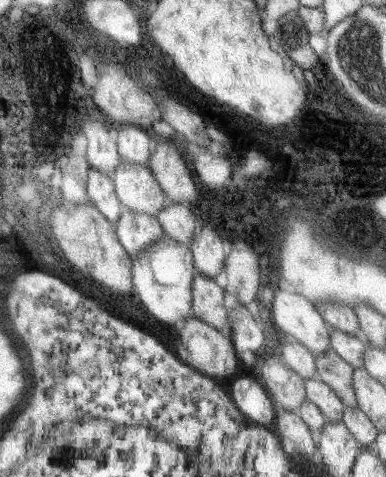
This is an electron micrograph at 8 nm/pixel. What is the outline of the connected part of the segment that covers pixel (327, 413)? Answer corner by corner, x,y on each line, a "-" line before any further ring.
306,379
305,392
308,395
308,401
320,409
328,422
341,421
343,419
346,405
324,381

